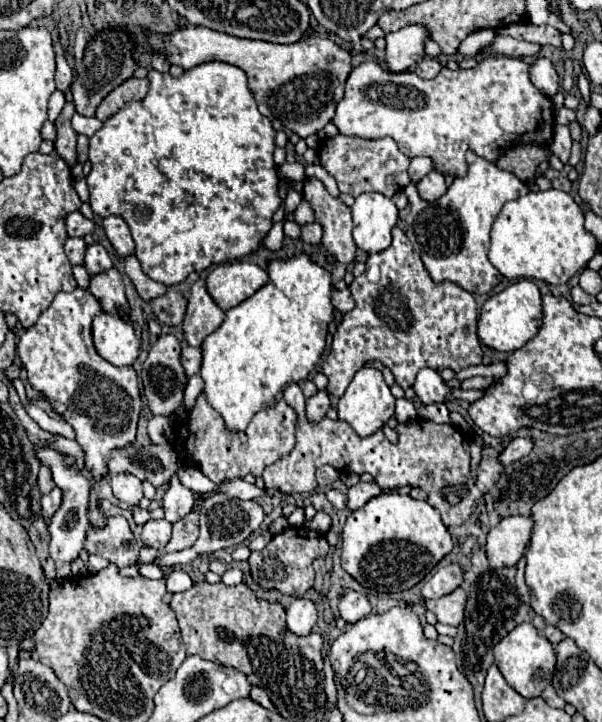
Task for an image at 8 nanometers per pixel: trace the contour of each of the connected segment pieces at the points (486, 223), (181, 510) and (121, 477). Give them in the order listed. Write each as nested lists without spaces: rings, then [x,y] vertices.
[[[472,152],[466,154],[466,160],[468,174],[464,178],[456,178],[448,192],[436,202],[420,200],[414,182],[404,188],[404,194],[412,206],[406,236],[414,244],[416,252],[420,252],[422,262],[434,282],[450,280],[472,294],[488,294],[502,280],[502,274],[488,260],[490,228],[502,206],[516,200],[520,196],[520,188],[528,186],[512,172],[500,170],[496,164],[490,164]]]
[[[178,474],[172,476],[172,480],[166,486],[164,498],[162,498],[162,506],[164,506],[164,518],[168,522],[176,522],[180,518],[184,518],[192,506],[194,506],[194,494],[182,486]]]
[[[116,474],[110,478],[112,492],[126,504],[138,504],[142,500],[142,482],[132,474]]]

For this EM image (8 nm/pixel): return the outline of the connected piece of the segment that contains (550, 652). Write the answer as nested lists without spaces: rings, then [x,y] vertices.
[[[524,622],[516,626],[506,638],[502,638],[494,646],[494,660],[504,676],[504,680],[524,698],[536,698],[542,694],[542,690],[550,684],[554,666],[556,666],[556,654],[552,644],[546,640],[544,634],[540,634],[532,624]]]

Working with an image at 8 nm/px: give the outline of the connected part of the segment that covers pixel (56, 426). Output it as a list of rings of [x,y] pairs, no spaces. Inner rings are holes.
[[[16,378],[13,381],[13,385],[26,412],[30,414],[30,418],[34,418],[34,420],[38,422],[38,426],[40,426],[42,430],[48,430],[48,432],[52,432],[52,434],[60,434],[60,436],[64,436],[64,438],[74,438],[74,430],[72,430],[72,426],[70,426],[68,422],[64,422],[62,418],[56,418],[56,416],[46,414],[42,408],[38,408],[38,406],[34,406],[34,404],[29,402],[24,384],[20,378]]]

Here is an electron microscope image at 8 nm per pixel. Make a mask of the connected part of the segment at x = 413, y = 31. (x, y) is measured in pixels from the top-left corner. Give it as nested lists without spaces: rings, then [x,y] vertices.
[[[412,24],[398,32],[386,34],[386,64],[388,72],[400,74],[424,58],[424,42],[428,32],[424,26]]]

